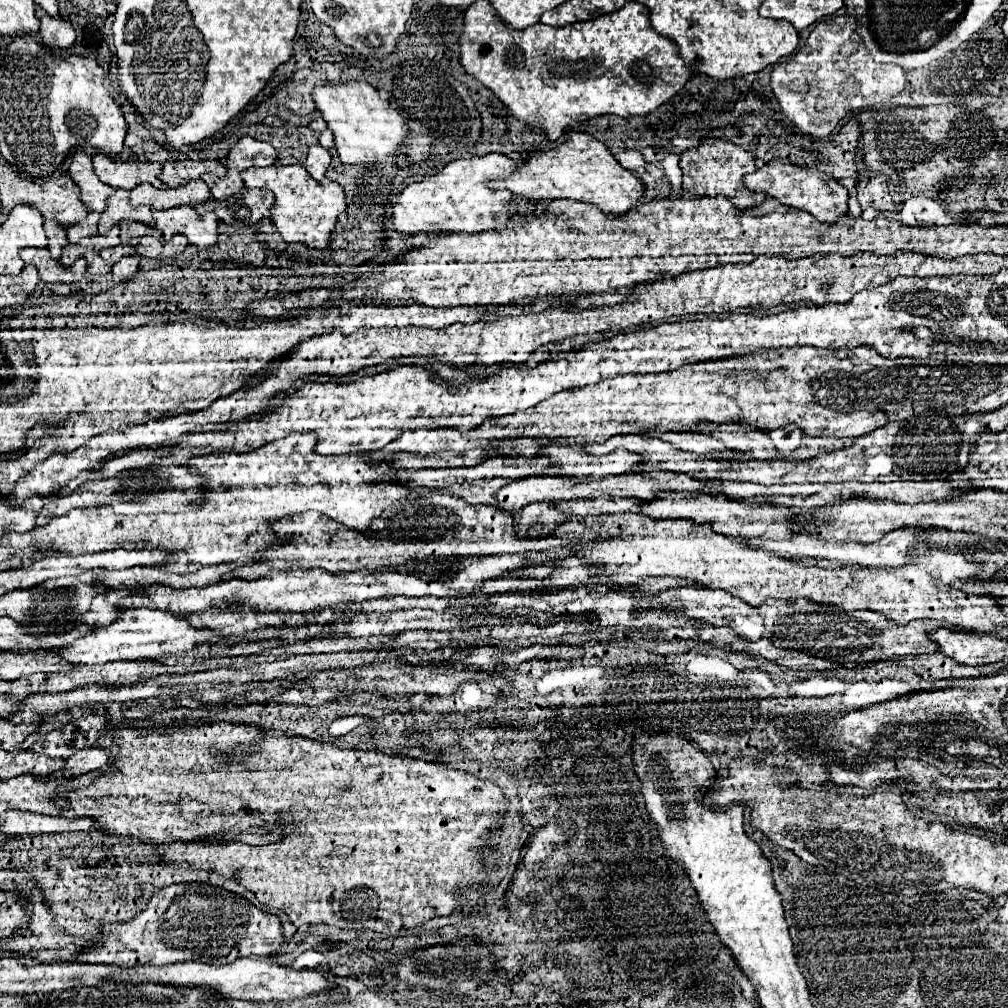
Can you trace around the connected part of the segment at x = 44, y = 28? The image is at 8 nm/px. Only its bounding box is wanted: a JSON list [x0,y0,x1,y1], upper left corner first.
[36,8,76,50]

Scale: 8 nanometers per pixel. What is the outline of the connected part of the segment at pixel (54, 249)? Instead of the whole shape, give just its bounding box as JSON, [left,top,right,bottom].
[44,220,68,260]

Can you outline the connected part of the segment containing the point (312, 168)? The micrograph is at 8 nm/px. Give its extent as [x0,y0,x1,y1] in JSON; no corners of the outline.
[304,144,330,180]

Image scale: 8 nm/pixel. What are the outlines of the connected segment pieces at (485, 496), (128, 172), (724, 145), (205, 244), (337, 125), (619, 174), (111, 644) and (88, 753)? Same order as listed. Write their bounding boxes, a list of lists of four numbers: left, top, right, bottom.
[[394,457,548,504],[92,154,163,188],[680,140,766,208],[154,206,218,250],[312,82,412,164],[492,132,644,218],[56,608,216,664],[66,748,110,778]]

